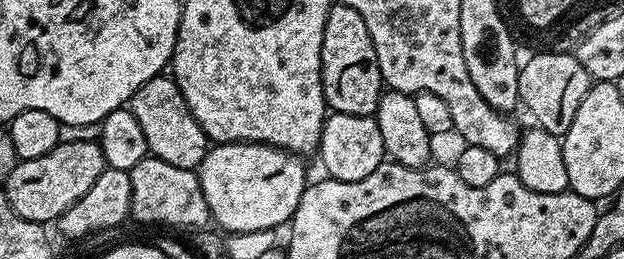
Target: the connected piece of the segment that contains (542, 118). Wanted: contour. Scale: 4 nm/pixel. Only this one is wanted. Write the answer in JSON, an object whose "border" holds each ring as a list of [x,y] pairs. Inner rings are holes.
{"border":[[[568,51],[541,52],[529,61],[520,65],[518,90],[520,103],[534,116],[536,127],[551,133],[555,137],[563,137],[571,130],[571,122],[583,98],[591,87],[591,78],[585,67],[579,63],[576,55]],[[569,53],[569,56],[568,54]]]}

